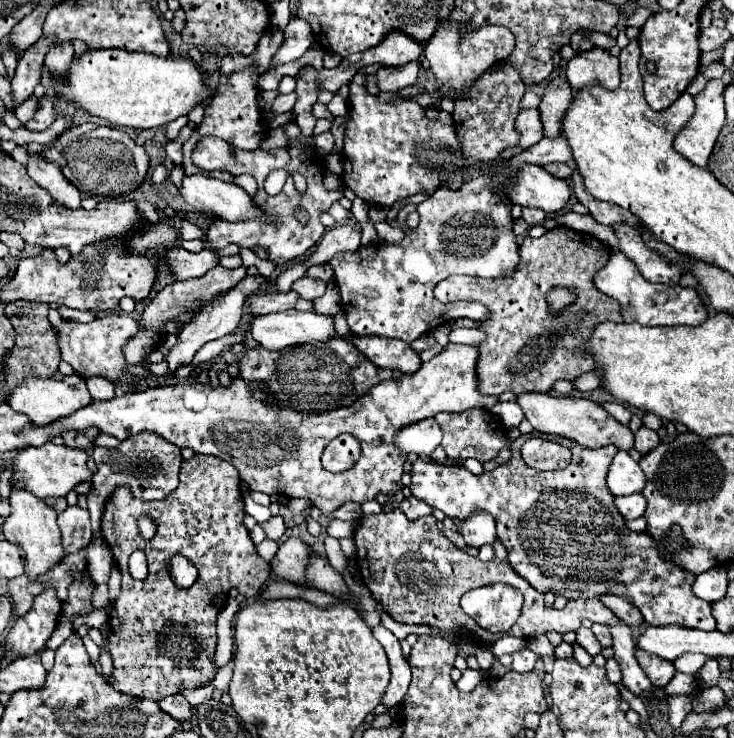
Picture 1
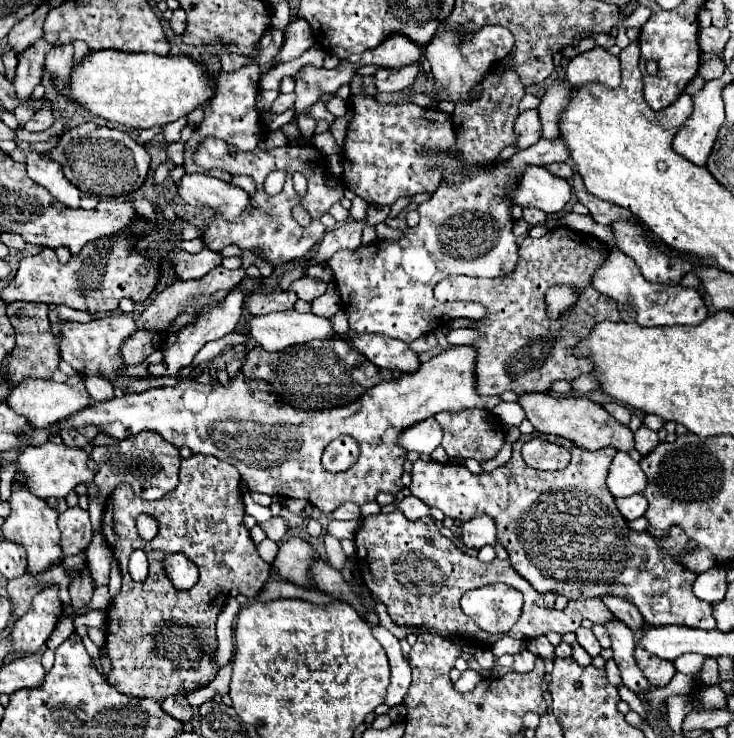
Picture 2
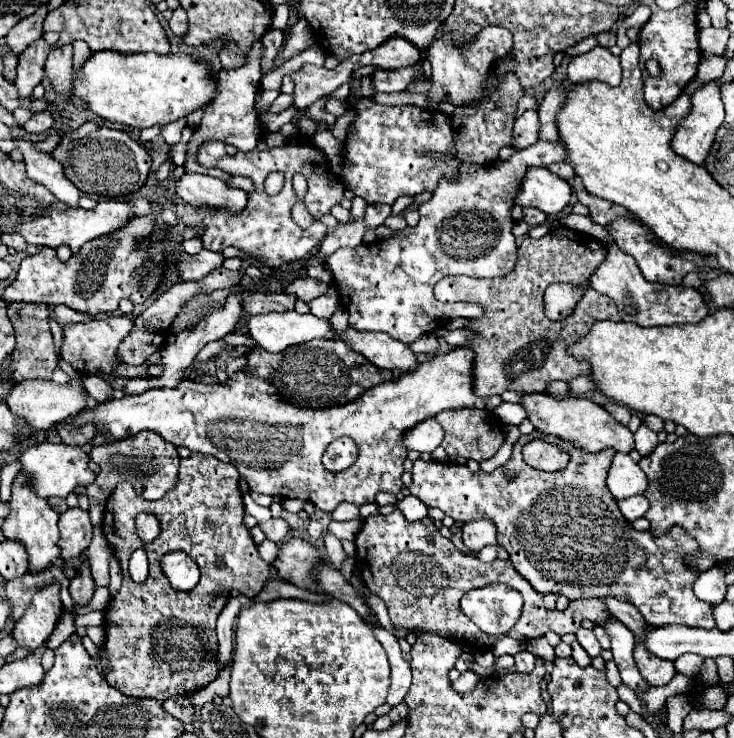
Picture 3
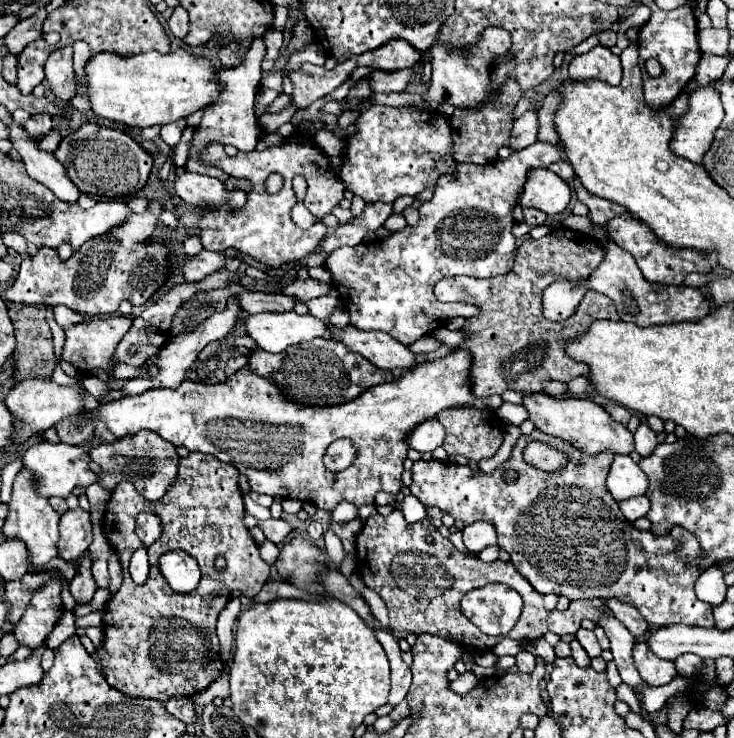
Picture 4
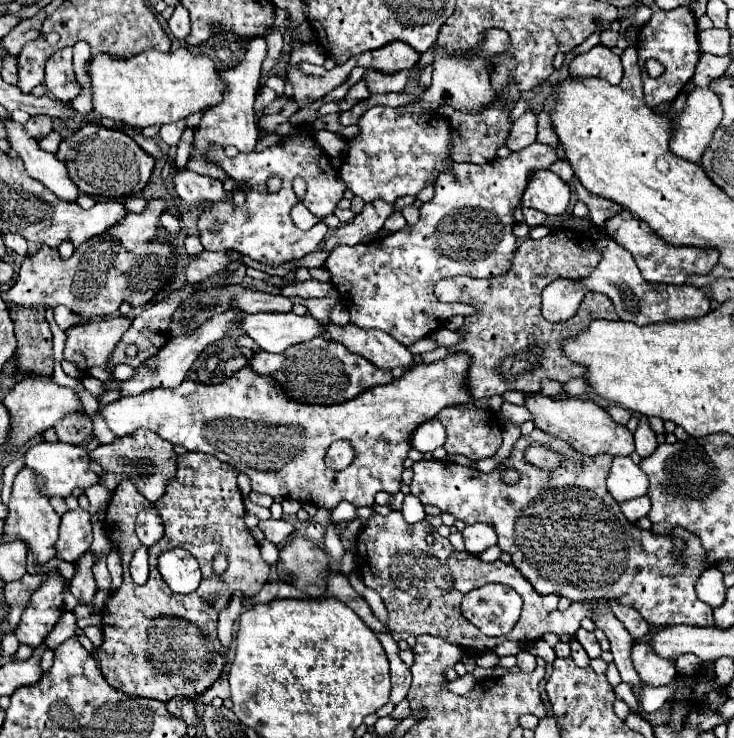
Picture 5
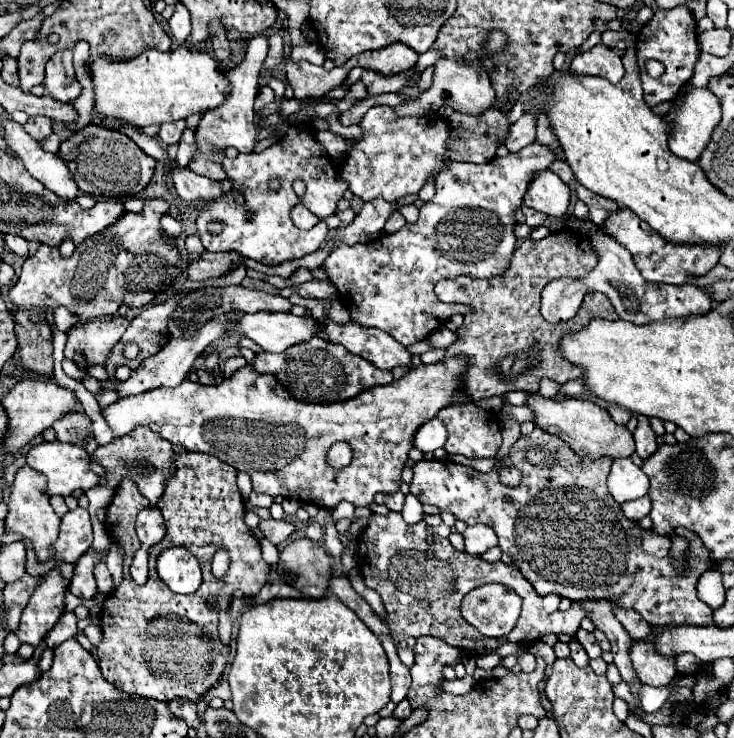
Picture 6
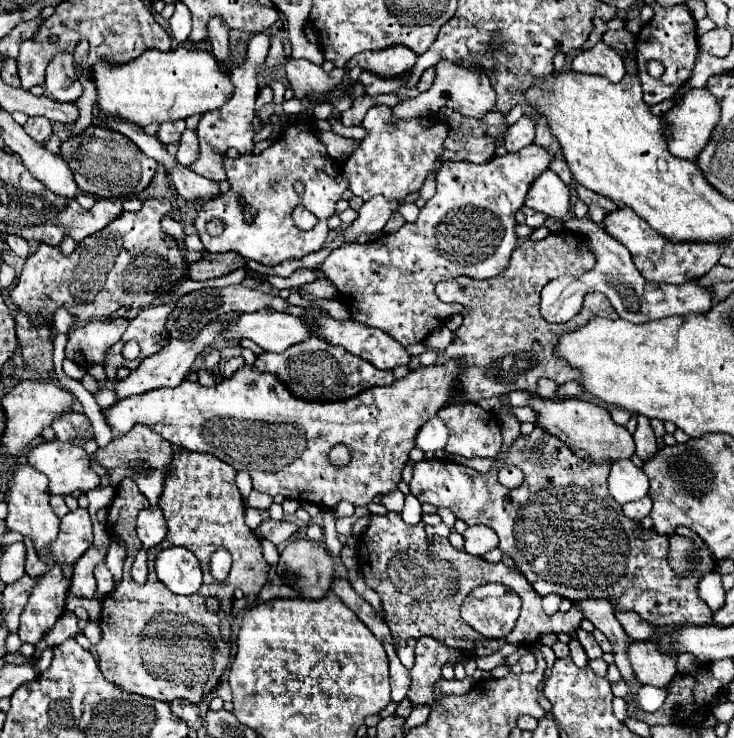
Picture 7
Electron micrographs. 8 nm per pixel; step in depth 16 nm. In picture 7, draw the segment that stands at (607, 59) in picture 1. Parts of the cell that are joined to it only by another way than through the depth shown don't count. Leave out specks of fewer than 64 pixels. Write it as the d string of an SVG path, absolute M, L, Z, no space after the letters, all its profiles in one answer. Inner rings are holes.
M598 42L592 48L580 52L572 62L572 70L584 74L600 74L610 82L620 82L626 74L620 54L604 42Z

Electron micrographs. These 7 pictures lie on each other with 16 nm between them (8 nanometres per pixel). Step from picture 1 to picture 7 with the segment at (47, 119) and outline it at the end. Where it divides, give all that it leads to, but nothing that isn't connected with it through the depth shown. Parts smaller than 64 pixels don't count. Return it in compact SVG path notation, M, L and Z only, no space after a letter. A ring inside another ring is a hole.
M38 116L36 118L28 118L24 130L26 130L28 136L32 136L38 144L44 146L50 140L50 136L52 136L52 122L44 120L42 116L40 118Z

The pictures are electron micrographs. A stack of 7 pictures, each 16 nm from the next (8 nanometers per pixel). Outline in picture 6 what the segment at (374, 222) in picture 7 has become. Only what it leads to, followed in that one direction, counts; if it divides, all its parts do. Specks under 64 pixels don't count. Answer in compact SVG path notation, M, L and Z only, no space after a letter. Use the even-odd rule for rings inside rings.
M380 196L376 200L364 202L364 206L362 206L360 214L356 216L356 220L346 228L336 230L334 236L340 238L344 244L356 244L362 234L372 236L372 234L380 232L394 210L396 210L396 202L380 200Z

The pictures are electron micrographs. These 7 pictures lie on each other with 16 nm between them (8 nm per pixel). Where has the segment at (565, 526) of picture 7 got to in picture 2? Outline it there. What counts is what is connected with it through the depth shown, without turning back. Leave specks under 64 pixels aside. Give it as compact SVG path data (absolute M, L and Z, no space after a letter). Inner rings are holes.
M526 436L520 438L514 444L512 458L490 474L488 472L472 474L462 464L440 464L434 460L430 462L416 460L412 468L410 492L412 496L420 498L424 504L440 508L446 516L458 522L468 521L480 514L490 516L498 528L498 542L506 548L514 570L522 578L526 578L534 590L542 594L554 592L554 594L566 596L568 600L594 598L594 596L598 598L618 596L632 602L644 616L646 624L650 626L680 624L680 626L702 628L702 630L716 628L712 606L696 598L692 592L692 584L698 574L688 570L680 560L680 556L686 552L692 552L696 544L688 540L688 536L684 536L682 528L676 528L676 540L672 536L666 536L664 540L656 540L654 536L650 536L650 532L636 532L628 528L624 516L620 516L614 496L608 492L608 486L606 486L606 474L616 454L614 448L588 452L584 448L574 446L570 440L558 438L556 444L568 448L572 454L572 460L564 470L542 472L542 470L526 466L526 462L522 460L520 448L526 440L528 440Z

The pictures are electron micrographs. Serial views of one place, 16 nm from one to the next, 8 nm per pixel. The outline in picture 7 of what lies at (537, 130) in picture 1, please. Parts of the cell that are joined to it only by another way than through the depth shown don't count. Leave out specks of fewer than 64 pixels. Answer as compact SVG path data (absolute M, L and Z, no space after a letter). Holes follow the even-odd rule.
M522 116L516 124L508 126L504 134L504 148L508 152L520 152L524 146L534 140L534 120L530 116Z

